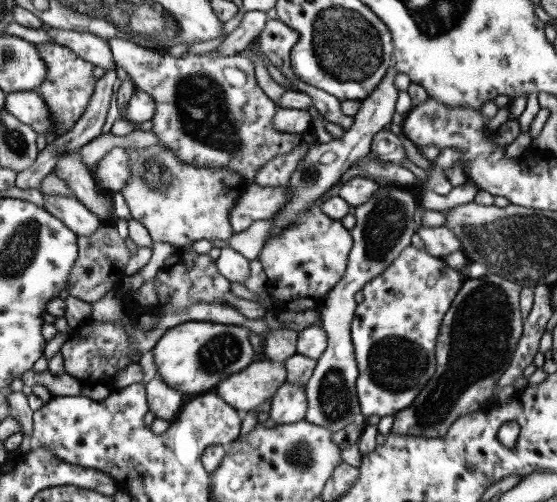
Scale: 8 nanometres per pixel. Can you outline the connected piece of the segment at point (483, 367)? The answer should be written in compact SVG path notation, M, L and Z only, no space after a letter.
M489 273L483 278L463 281L439 325L434 348L435 372L431 381L423 386L407 408L393 415L391 433L417 435L426 439L437 438L443 436L443 432L447 432L449 425L453 424L459 415L481 410L481 406L493 394L497 378L510 364L511 356L522 333L522 319L518 306L519 290L521 286L511 282L508 277L491 276Z

